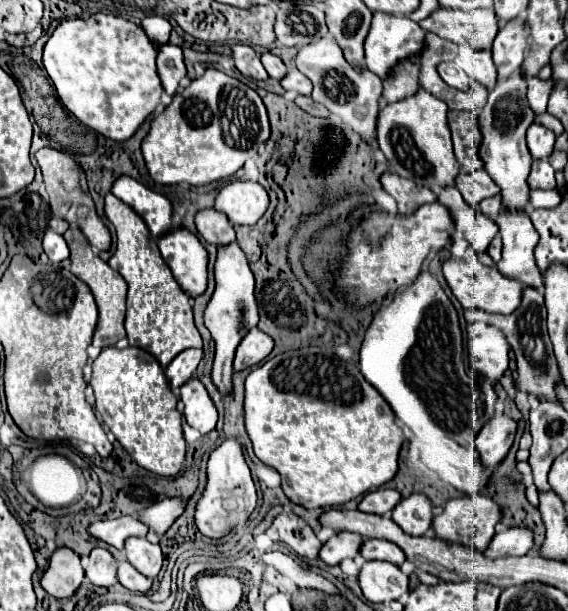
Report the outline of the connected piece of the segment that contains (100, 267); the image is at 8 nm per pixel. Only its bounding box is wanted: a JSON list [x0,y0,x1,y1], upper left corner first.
[63,224,127,348]

